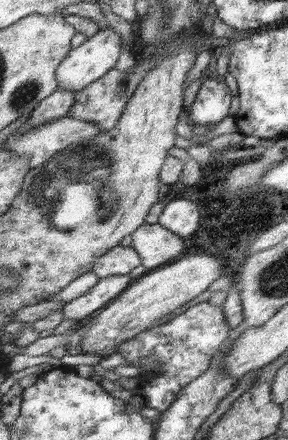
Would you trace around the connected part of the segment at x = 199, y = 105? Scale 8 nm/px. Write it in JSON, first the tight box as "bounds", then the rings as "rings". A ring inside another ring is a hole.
{"bounds":[187,77,232,126],"rings":[[[208,77],[198,91],[194,104],[187,111],[189,123],[203,126],[219,124],[230,116],[232,97],[225,83]]]}

